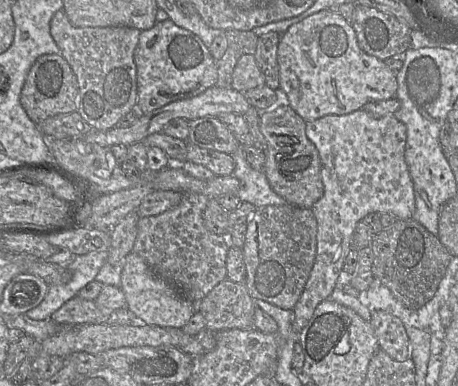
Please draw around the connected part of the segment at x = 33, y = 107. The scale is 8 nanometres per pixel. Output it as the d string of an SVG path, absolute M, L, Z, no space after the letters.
M44 54L35 60L21 90L20 103L35 124L56 115L77 112L78 82L61 55Z

